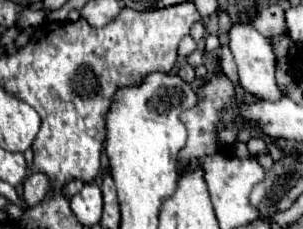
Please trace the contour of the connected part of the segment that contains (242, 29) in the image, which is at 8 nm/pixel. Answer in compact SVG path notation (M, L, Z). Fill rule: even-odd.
M235 23L231 29L231 41L229 47L235 55L237 67L239 67L239 83L245 89L245 93L263 99L263 101L279 101L285 97L285 91L277 85L275 79L275 53L269 41L253 29L251 23Z

